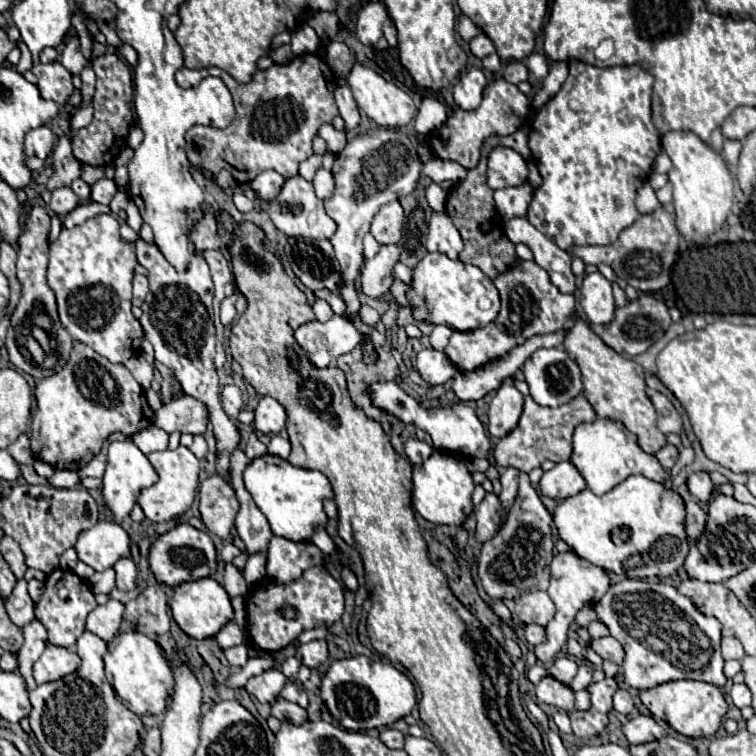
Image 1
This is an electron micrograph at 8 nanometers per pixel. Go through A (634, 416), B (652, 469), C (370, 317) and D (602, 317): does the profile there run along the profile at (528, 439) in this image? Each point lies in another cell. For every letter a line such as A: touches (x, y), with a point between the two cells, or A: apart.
A: touches (590, 405)
B: touches (574, 432)
C: apart
D: apart

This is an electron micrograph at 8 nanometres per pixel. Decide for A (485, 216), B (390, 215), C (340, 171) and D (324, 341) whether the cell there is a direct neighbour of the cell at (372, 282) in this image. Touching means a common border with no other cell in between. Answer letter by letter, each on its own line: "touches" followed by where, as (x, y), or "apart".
A: apart
B: touches (389, 243)
C: touches (361, 267)
D: apart

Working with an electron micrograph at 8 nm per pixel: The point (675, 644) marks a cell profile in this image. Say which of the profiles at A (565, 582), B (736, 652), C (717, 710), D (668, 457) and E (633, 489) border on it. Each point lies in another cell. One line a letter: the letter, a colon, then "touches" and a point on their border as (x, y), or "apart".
A: touches (603, 593)
B: touches (721, 650)
C: touches (685, 679)
D: apart
E: touches (644, 578)

